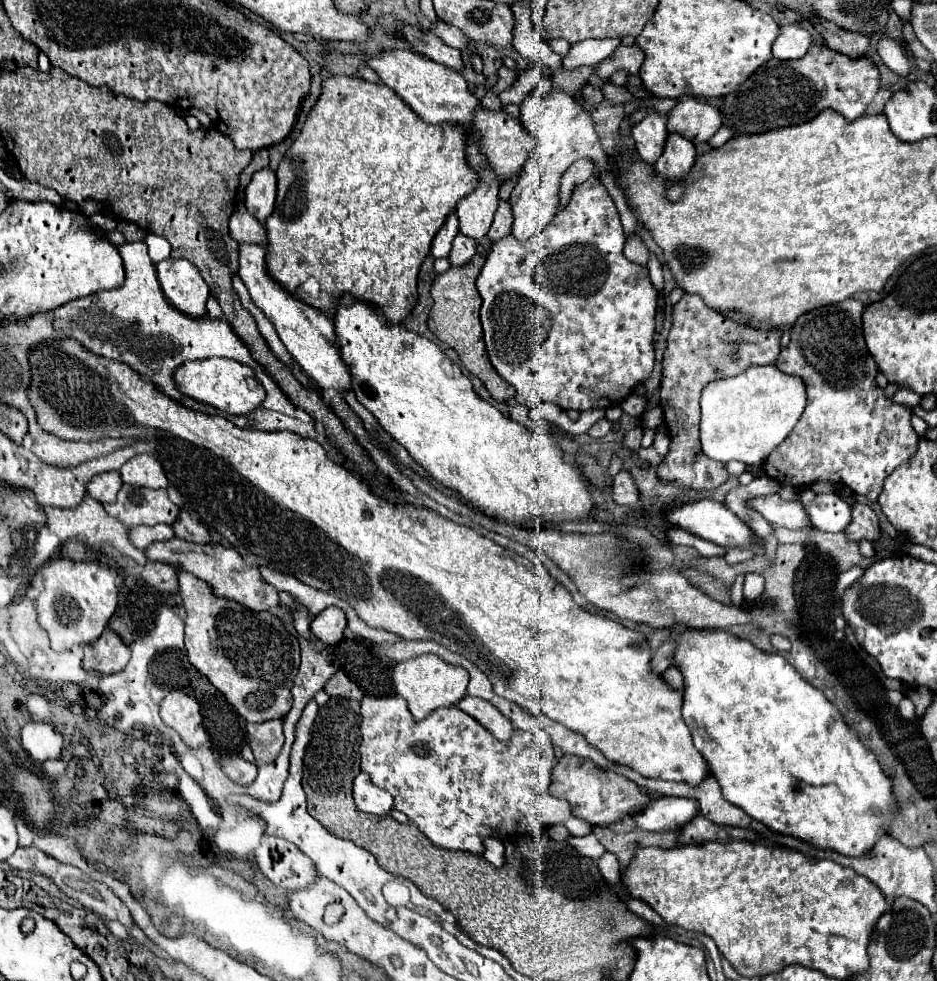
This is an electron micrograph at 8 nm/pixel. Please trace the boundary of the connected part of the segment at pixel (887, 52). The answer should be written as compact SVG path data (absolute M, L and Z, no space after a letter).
M888 37L880 39L880 43L878 43L878 53L880 53L882 61L884 61L892 71L896 71L896 73L900 73L900 75L908 75L908 71L910 71L910 61L908 61L908 57L906 57L906 53L904 53L904 49L900 47L898 41L888 39Z

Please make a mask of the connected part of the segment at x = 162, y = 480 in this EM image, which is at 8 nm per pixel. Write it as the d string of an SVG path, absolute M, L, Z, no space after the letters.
M150 453L132 457L128 463L122 465L120 475L126 485L138 485L138 487L148 487L148 489L168 487L168 479L164 475L162 463Z

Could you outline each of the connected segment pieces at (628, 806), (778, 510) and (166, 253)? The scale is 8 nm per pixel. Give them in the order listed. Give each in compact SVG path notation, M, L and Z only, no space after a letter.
M562 755L552 773L552 795L566 799L572 807L574 817L588 821L590 825L608 827L618 833L628 833L636 829L636 817L632 809L640 809L650 803L650 795L638 787L634 781L616 781L610 771L596 767L590 759L580 759L578 755Z
M772 495L766 499L754 499L750 505L760 511L770 523L786 527L786 529L806 529L810 527L810 515L798 501L784 501L780 495Z
M148 233L146 235L146 245L148 245L148 253L154 264L158 264L160 261L170 257L172 245L163 237L154 235L154 233Z

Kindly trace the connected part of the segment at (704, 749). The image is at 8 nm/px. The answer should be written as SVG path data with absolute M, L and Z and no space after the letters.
M686 629L674 639L674 655L672 655L672 665L682 673L684 677L684 705L682 705L682 717L686 727L690 729L694 737L696 749L702 753L706 759L710 773L716 777L720 783L722 795L726 801L734 803L736 807L742 807L750 817L758 819L766 827L778 833L788 833L792 837L798 837L802 841L812 843L814 847L820 849L832 849L842 855L858 857L866 853L872 843L878 839L878 835L886 833L886 825L890 823L890 817L886 817L894 809L894 797L892 797L892 783L890 779L882 773L874 753L864 747L858 741L858 735L844 723L840 711L836 705L832 705L824 693L816 687L812 687L806 679L800 677L800 673L780 655L780 653L766 653L754 647L748 639L740 639L732 635L730 631L724 629Z

